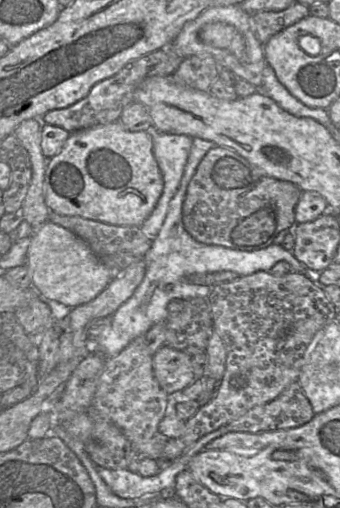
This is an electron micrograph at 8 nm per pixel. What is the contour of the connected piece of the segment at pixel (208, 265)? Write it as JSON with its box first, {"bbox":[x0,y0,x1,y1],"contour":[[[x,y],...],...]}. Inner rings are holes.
{"bbox":[137,138,318,300],"contour":[[[193,138],[191,150],[178,191],[170,203],[170,207],[165,221],[152,240],[151,248],[145,255],[146,272],[145,276],[137,287],[144,293],[150,293],[151,299],[167,297],[175,287],[175,295],[182,300],[189,300],[196,297],[208,297],[214,286],[197,285],[189,282],[189,276],[195,273],[216,273],[220,271],[232,271],[239,276],[251,275],[258,271],[269,271],[277,262],[285,261],[290,264],[292,270],[297,273],[307,275],[313,282],[318,282],[318,273],[311,272],[298,261],[291,251],[284,250],[281,245],[272,243],[271,245],[253,251],[241,251],[230,249],[219,245],[206,245],[196,241],[185,229],[183,225],[182,209],[186,197],[187,188],[196,169],[207,154],[207,152],[217,146],[214,142]],[[165,286],[173,286],[170,292],[164,290]]]}

